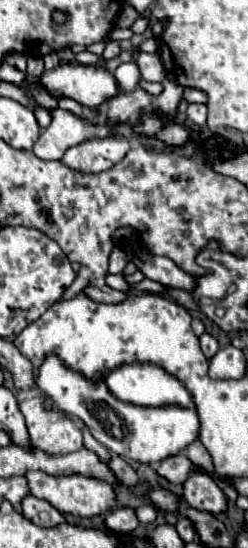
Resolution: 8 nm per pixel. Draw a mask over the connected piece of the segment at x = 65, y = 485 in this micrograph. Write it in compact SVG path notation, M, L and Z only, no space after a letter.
M29 471L27 475L29 481L29 491L31 495L49 501L53 507L57 507L61 513L73 515L73 517L95 517L103 515L105 511L113 509L117 505L115 489L99 479L85 477L85 475L65 475L65 477L51 477L43 471Z

